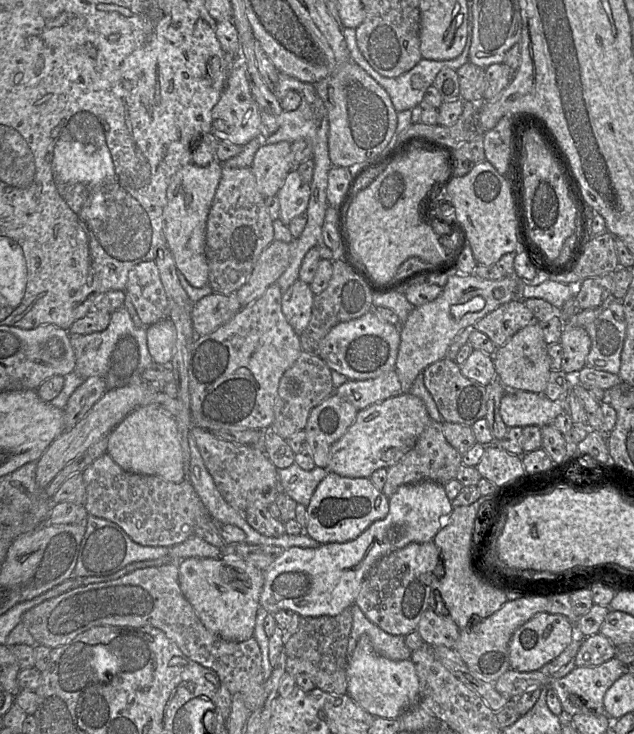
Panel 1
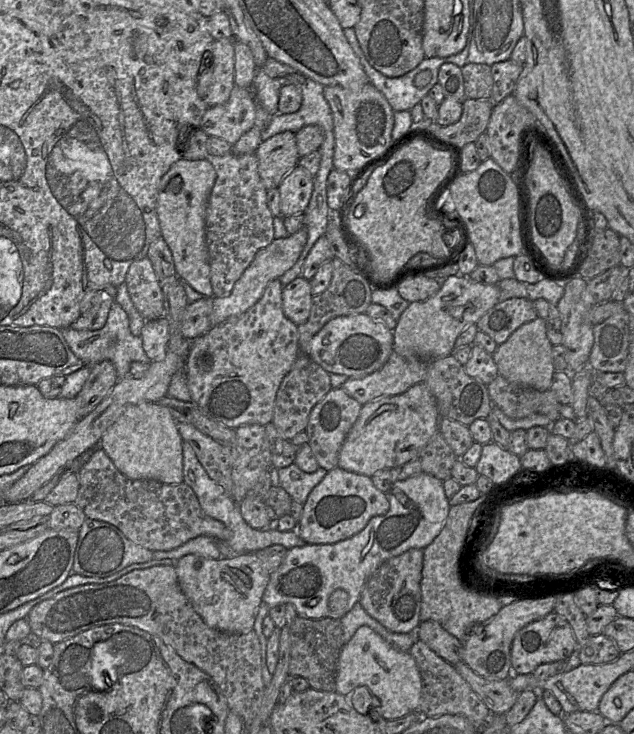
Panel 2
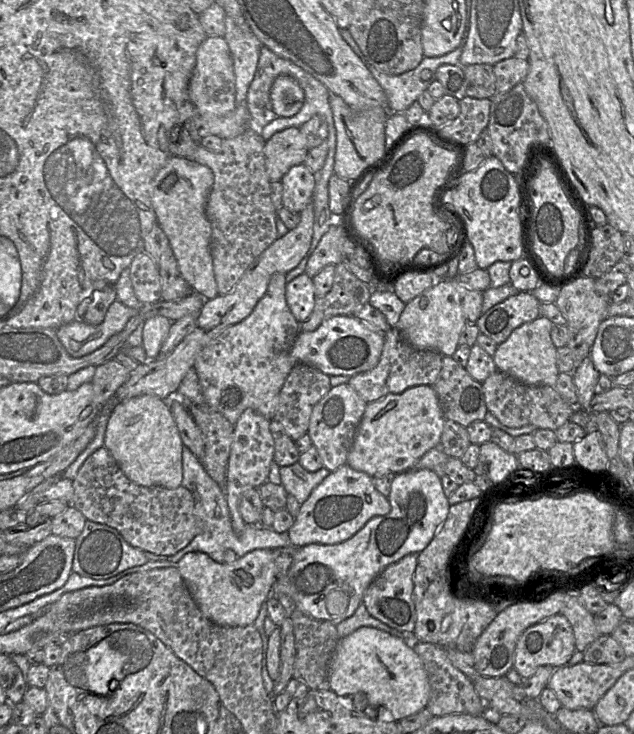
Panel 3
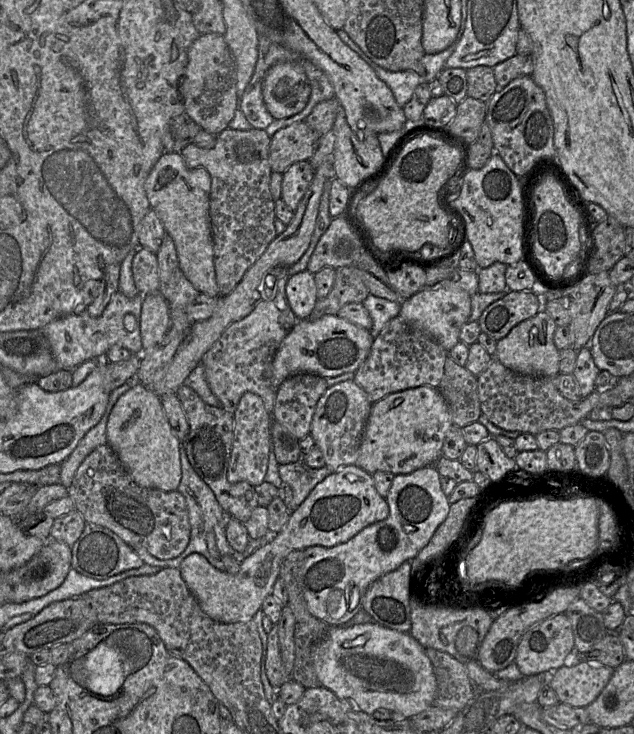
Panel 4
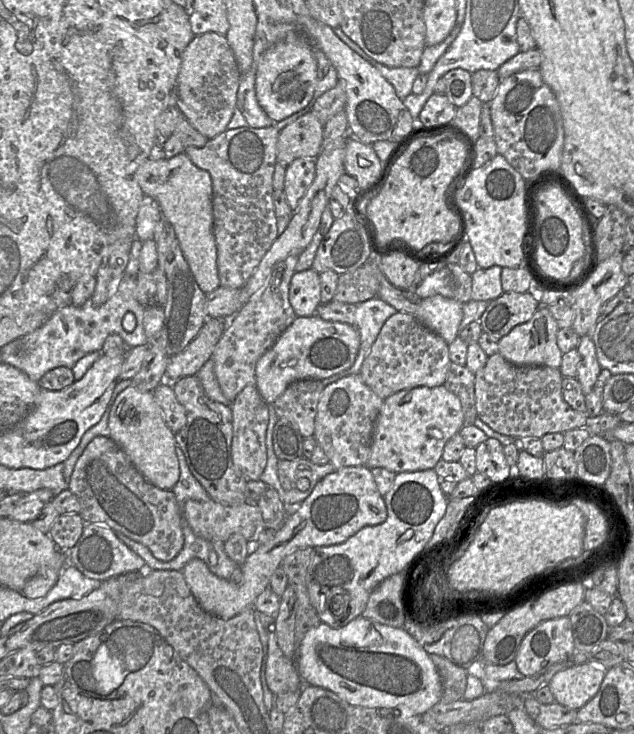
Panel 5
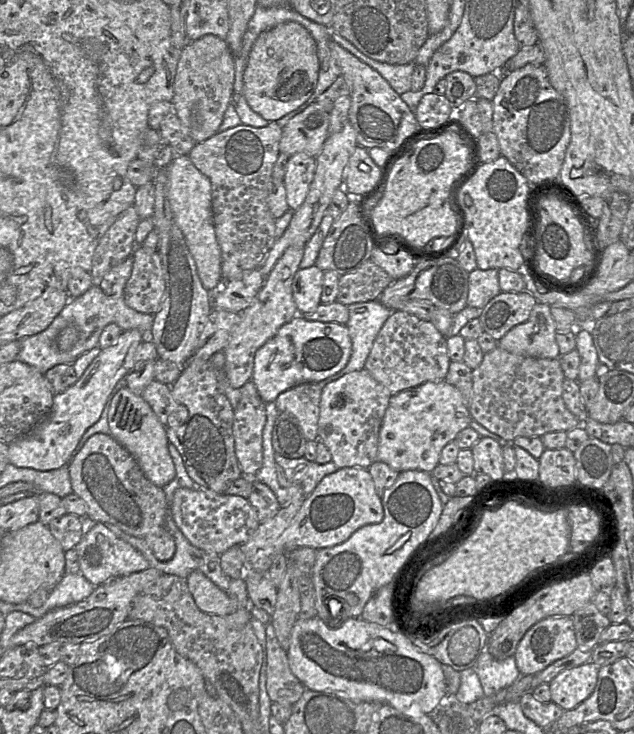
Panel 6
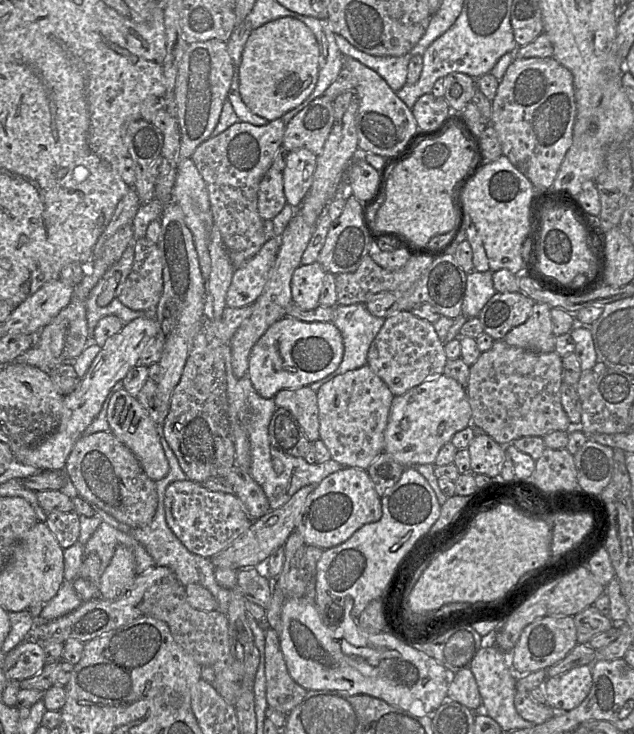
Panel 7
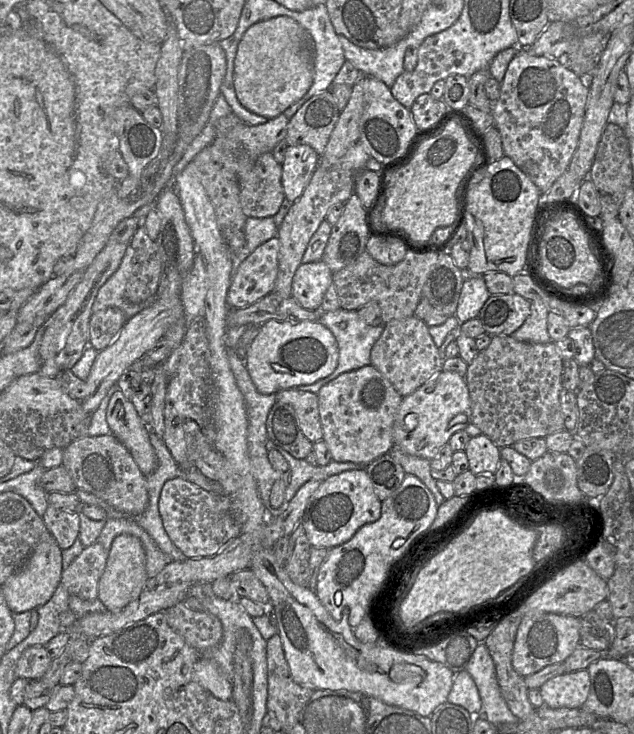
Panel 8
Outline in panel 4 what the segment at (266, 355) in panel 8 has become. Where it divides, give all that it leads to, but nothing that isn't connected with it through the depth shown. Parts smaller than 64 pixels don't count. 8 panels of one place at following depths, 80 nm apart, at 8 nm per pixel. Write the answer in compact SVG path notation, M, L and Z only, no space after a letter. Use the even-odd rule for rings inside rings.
M337 315L318 320L299 320L284 338L272 362L272 385L279 387L288 377L297 373L314 373L324 378L356 372L367 358L374 338L369 330Z

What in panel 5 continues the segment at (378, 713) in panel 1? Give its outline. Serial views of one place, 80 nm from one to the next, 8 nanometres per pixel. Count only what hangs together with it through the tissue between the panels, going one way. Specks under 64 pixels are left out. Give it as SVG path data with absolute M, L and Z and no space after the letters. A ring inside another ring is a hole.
M362 616L342 627L321 622L310 629L297 648L296 669L305 685L330 690L351 705L395 709L403 717L422 716L442 697L439 673L424 648L404 628L384 625Z

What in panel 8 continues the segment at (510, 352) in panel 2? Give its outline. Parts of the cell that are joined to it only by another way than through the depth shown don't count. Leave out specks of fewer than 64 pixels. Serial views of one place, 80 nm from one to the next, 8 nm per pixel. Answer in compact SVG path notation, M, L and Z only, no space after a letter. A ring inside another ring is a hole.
M541 299L531 301L529 317L510 336L519 341L532 343L551 342L547 327L548 313L548 306Z

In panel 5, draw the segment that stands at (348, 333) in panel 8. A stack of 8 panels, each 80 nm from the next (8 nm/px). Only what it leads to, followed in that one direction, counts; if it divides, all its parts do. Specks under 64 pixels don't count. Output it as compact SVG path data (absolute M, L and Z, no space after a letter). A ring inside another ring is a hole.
M374 297L355 305L354 327L358 331L360 337L360 345L356 359L349 369L321 380L321 383L325 387L346 376L360 374L362 364L368 356L382 326L389 317L397 312L394 307L378 297Z

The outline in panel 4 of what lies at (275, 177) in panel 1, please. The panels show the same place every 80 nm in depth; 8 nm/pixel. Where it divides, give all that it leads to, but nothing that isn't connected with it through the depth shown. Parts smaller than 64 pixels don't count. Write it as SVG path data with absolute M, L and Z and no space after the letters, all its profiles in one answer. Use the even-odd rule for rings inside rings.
M305 121L276 132L271 137L269 151L272 172L283 174L292 164L309 161L320 137Z

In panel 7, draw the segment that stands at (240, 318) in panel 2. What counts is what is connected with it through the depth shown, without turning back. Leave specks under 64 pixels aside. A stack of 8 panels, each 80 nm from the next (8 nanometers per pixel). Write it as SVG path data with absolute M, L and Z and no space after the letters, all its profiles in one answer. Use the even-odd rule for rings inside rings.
M300 207L294 208L295 213L281 235L280 248L263 292L252 304L253 312L251 316L241 324L230 340L232 371L236 378L247 376L251 349L272 324L286 317L286 309L293 302L291 293L292 276L294 271L301 265L302 255L317 225L309 224L304 219L300 213Z

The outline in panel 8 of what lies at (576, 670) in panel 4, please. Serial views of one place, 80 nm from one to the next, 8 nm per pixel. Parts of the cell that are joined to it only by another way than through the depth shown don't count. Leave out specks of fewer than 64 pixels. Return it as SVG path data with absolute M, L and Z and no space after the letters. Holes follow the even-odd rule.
M587 669L555 676L540 688L544 705L549 708L580 708L590 692L590 675Z

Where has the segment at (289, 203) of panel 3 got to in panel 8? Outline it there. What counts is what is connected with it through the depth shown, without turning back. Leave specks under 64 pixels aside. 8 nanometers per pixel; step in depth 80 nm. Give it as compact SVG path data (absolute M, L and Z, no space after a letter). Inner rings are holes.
M309 145L288 146L282 166L282 186L285 197L295 202L308 186L319 164L320 156Z

